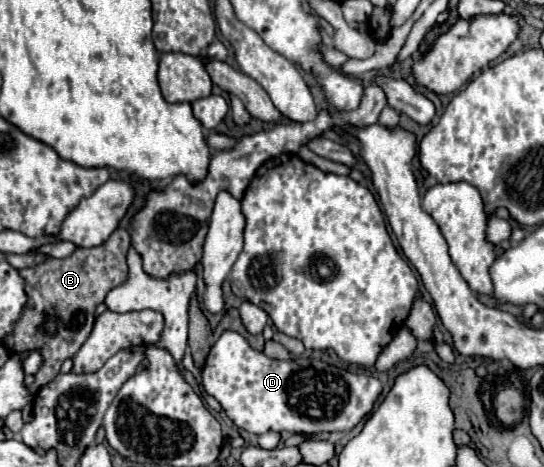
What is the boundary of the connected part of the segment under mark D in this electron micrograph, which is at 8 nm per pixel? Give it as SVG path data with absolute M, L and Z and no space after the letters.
M224 331L220 339L212 345L204 369L202 369L204 389L218 399L226 415L236 427L262 435L266 431L290 431L290 433L348 433L362 417L372 409L374 401L382 393L382 383L370 375L356 375L346 369L332 367L320 359L298 359L298 361L274 361L262 351L256 351L248 341L236 331Z

